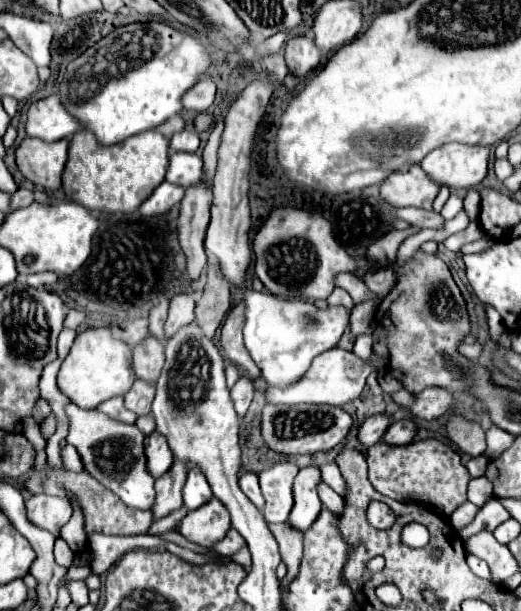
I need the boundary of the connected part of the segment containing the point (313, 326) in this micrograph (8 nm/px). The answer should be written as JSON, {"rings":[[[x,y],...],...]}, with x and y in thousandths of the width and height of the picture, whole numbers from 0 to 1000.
{"rings":[[[474,473],[466,489],[474,496],[474,529],[466,538],[470,568],[516,633],[555,633],[570,627],[612,578],[639,571],[651,561],[674,516],[658,499],[608,506],[585,489],[543,489],[520,480],[489,480],[486,473]]]}

